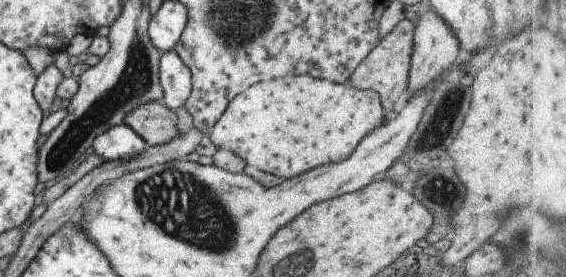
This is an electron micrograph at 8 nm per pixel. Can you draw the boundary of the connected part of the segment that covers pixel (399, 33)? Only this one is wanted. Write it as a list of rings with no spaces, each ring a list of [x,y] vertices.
[[[405,16],[370,50],[350,76],[350,84],[354,88],[368,89],[379,96],[384,112],[391,110],[396,98],[406,89],[407,74],[413,49],[414,27],[414,23],[409,20],[408,16]]]

